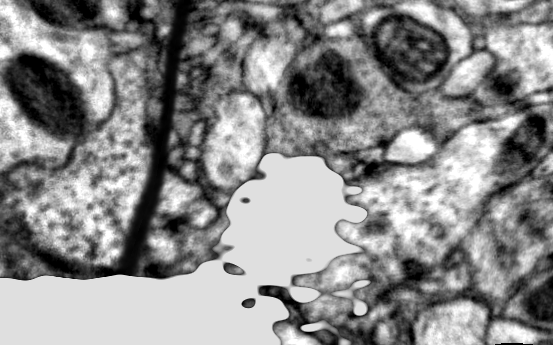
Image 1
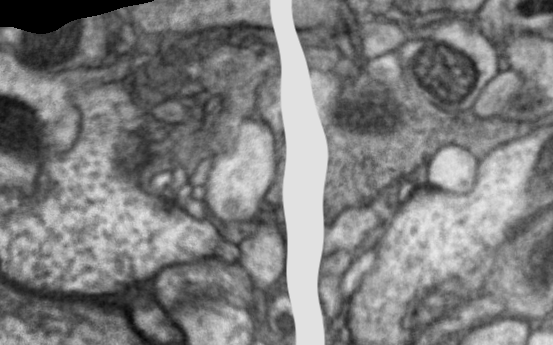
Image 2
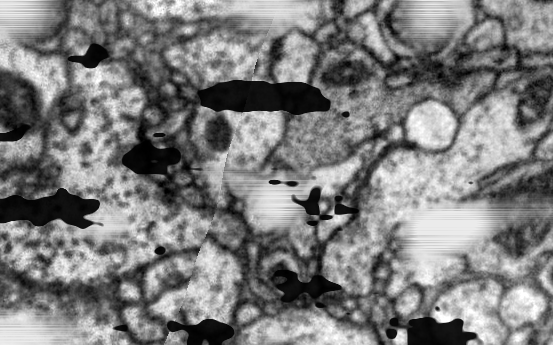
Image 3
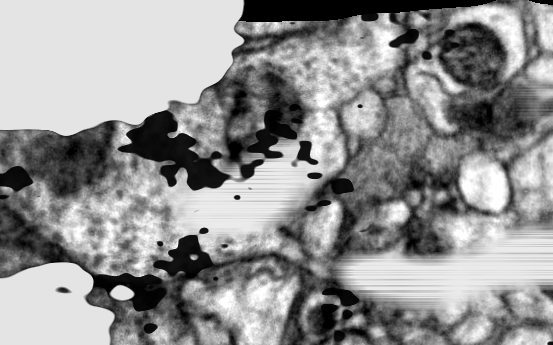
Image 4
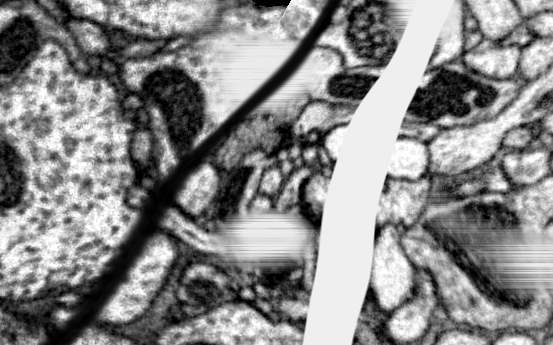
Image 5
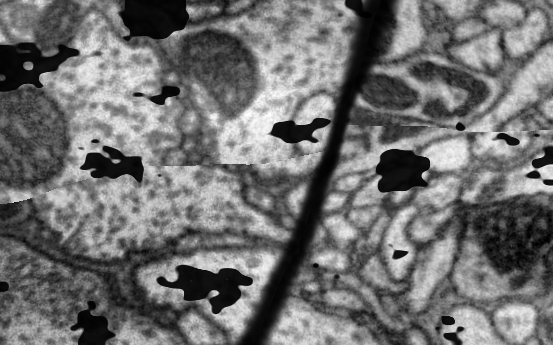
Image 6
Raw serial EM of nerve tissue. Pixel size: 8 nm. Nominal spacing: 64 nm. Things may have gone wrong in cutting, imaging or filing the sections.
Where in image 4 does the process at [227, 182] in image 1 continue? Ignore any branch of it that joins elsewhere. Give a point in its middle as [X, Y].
[298, 82]

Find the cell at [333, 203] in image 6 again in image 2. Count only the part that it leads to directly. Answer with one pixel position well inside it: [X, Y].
[338, 263]

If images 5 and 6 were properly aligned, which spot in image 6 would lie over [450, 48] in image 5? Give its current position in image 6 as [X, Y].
[415, 35]

